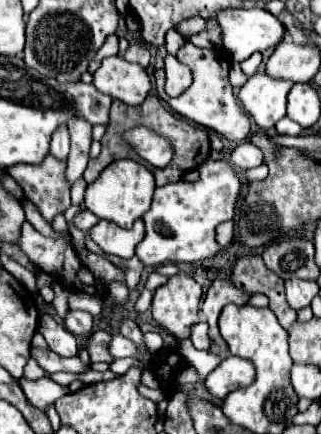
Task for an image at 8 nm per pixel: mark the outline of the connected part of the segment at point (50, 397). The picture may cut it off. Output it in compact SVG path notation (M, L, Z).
M48 376L40 378L40 380L26 380L20 378L20 386L26 392L26 398L30 400L30 404L34 404L38 410L46 412L48 406L52 406L62 394L68 392L66 386L56 384L54 380L50 380Z

